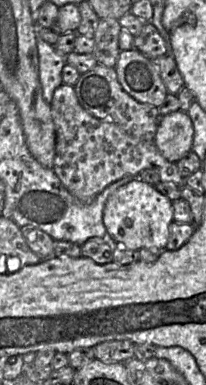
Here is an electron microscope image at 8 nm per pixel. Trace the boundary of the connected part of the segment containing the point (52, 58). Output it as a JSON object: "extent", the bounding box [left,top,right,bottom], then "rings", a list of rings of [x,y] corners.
{"extent":[36,29,66,104],"rings":[[[36,29],[36,43],[39,59],[39,79],[42,86],[43,98],[48,104],[51,104],[54,91],[56,90],[57,87],[63,84],[62,69],[66,65],[66,55],[58,53],[53,45],[50,45],[47,42],[45,42],[38,35],[37,29]]]}

